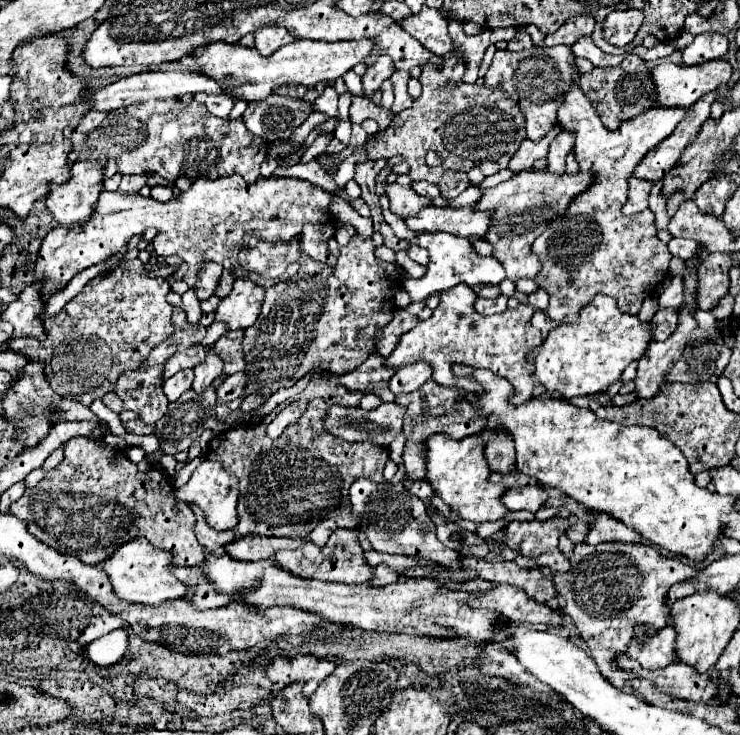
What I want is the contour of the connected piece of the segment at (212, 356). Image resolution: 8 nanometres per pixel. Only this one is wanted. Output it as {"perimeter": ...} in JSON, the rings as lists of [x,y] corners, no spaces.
{"perimeter":[[[209,351],[207,359],[195,367],[195,379],[191,389],[195,389],[195,393],[203,393],[203,389],[207,389],[223,373],[221,367],[223,367],[221,357],[215,351]]]}

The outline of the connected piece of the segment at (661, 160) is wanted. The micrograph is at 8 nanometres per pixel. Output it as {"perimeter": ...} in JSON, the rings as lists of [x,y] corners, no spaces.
{"perimeter":[[[707,93],[707,97],[699,101],[699,105],[691,107],[689,115],[677,125],[677,129],[665,141],[661,141],[651,153],[647,153],[647,157],[643,157],[641,165],[635,167],[633,175],[649,181],[663,179],[679,161],[683,149],[697,137],[701,125],[709,119],[709,107],[715,99],[717,93]]]}

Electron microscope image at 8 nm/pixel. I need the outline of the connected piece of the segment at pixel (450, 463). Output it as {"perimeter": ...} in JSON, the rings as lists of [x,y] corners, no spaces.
{"perimeter":[[[431,435],[425,445],[425,479],[437,497],[441,497],[461,519],[473,523],[497,521],[509,513],[499,501],[505,493],[505,487],[487,481],[489,465],[485,461],[483,447],[485,441],[479,435],[469,435],[459,441],[451,439],[449,435]]]}

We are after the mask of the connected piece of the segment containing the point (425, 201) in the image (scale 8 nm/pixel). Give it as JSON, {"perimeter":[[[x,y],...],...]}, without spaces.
{"perimeter":[[[397,183],[387,185],[385,187],[385,193],[387,193],[389,201],[391,201],[391,211],[395,215],[399,215],[401,219],[415,217],[415,213],[419,213],[423,207],[427,207],[427,205],[433,203],[431,197],[419,195],[411,187],[401,187]]]}

